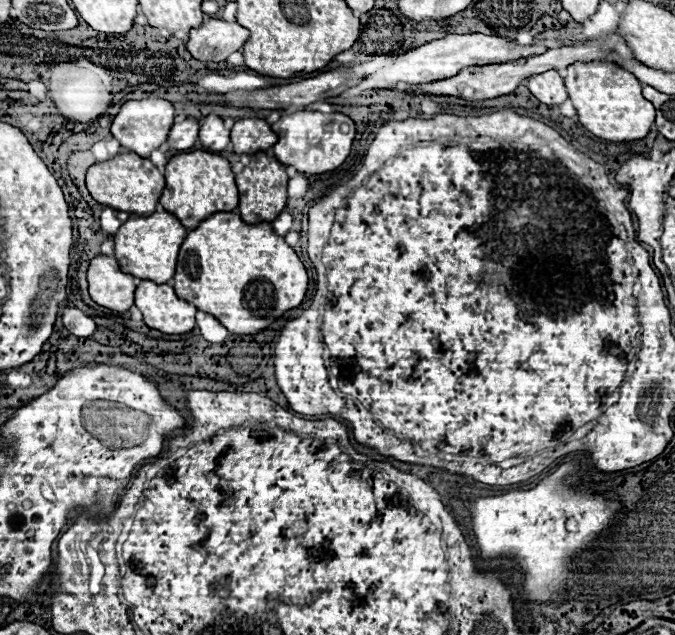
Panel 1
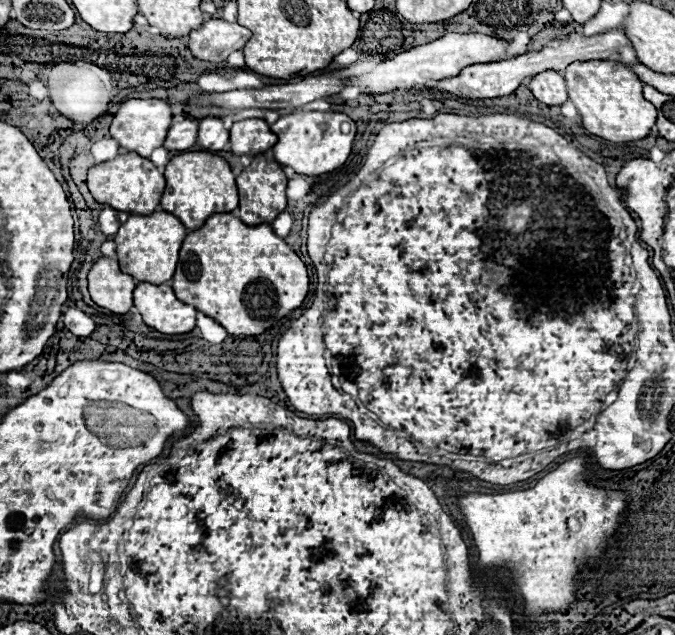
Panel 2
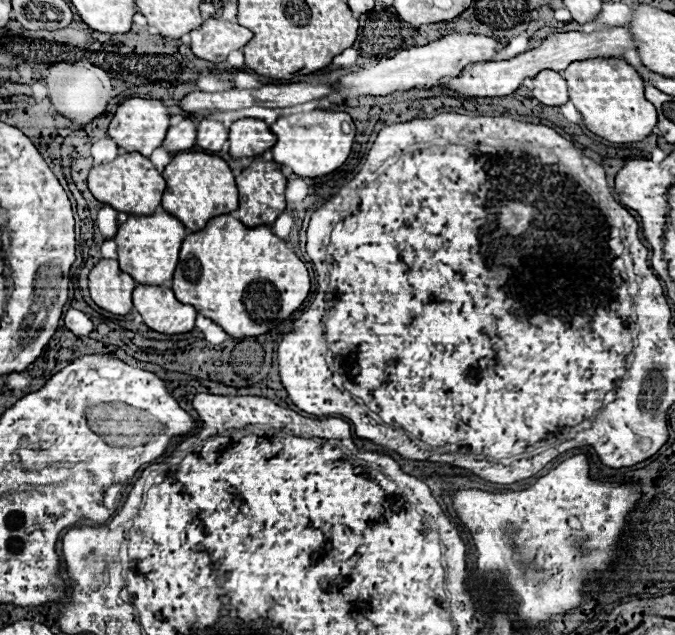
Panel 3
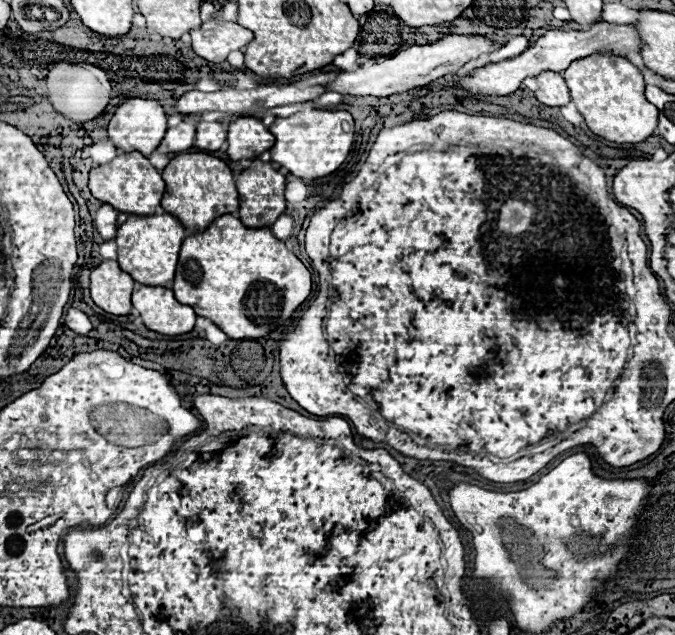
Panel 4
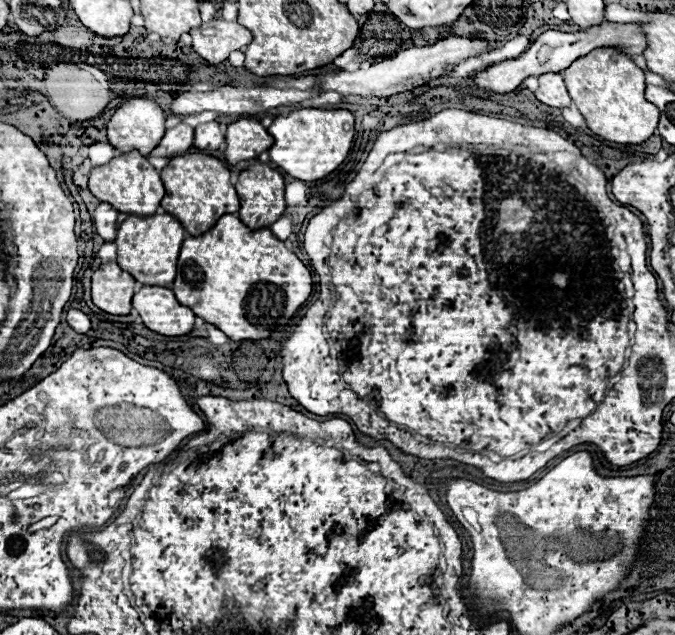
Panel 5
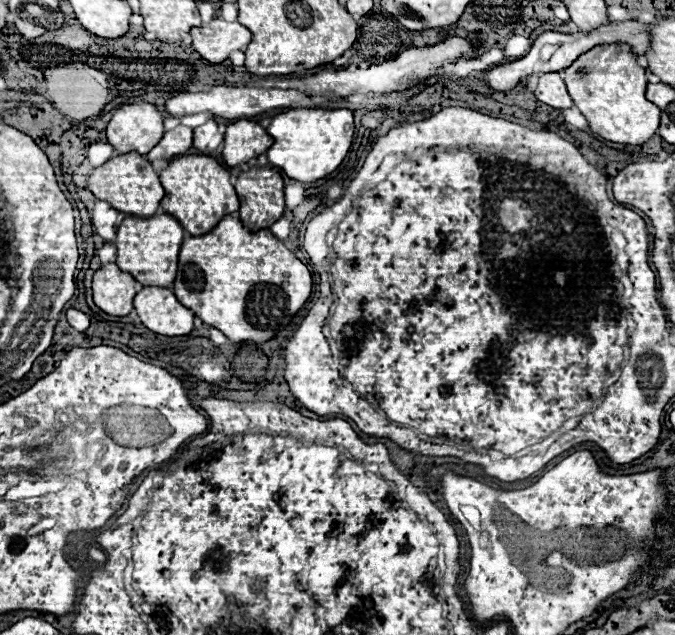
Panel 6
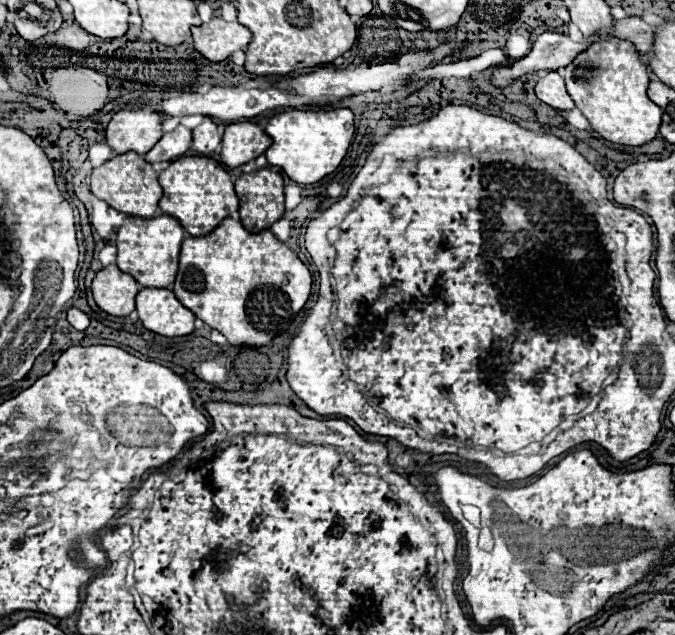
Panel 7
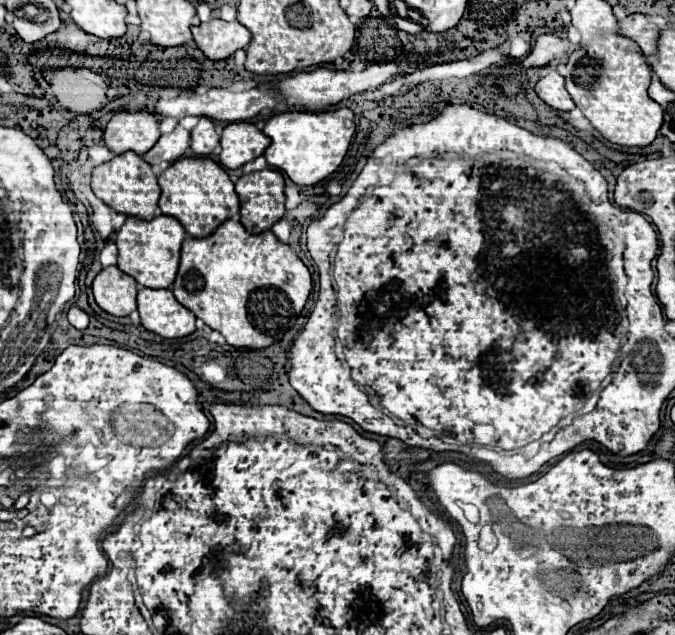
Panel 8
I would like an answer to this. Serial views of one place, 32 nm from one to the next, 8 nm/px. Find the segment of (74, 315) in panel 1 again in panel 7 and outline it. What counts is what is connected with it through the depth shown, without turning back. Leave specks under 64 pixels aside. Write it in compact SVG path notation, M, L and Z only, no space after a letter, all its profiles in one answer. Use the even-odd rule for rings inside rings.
M70 308L68 310L68 322L76 328L76 330L86 330L88 328L88 324L90 324L90 320L88 320L88 314L84 314L82 310L78 310L78 308Z

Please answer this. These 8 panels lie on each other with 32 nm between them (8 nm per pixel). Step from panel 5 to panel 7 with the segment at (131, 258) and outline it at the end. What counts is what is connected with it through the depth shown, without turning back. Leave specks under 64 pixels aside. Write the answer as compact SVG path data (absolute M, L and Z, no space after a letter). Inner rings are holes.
M128 216L118 230L116 246L118 246L118 268L136 278L138 284L146 288L170 288L178 272L178 256L180 246L184 242L184 228L172 216L156 216L156 218L136 218Z

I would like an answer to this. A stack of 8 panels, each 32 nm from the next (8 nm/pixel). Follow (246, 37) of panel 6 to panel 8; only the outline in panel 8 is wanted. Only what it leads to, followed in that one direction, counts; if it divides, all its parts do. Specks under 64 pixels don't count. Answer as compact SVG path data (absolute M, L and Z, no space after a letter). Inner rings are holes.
M210 20L200 26L192 26L196 46L212 60L224 60L236 50L242 50L250 44L252 34L240 22Z

